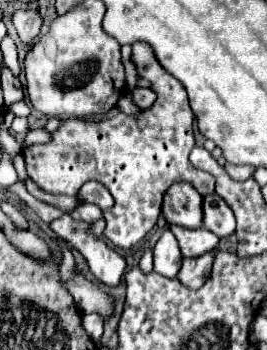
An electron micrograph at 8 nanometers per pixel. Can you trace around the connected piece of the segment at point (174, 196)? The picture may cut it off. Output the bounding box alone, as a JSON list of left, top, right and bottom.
[163,183,203,229]

